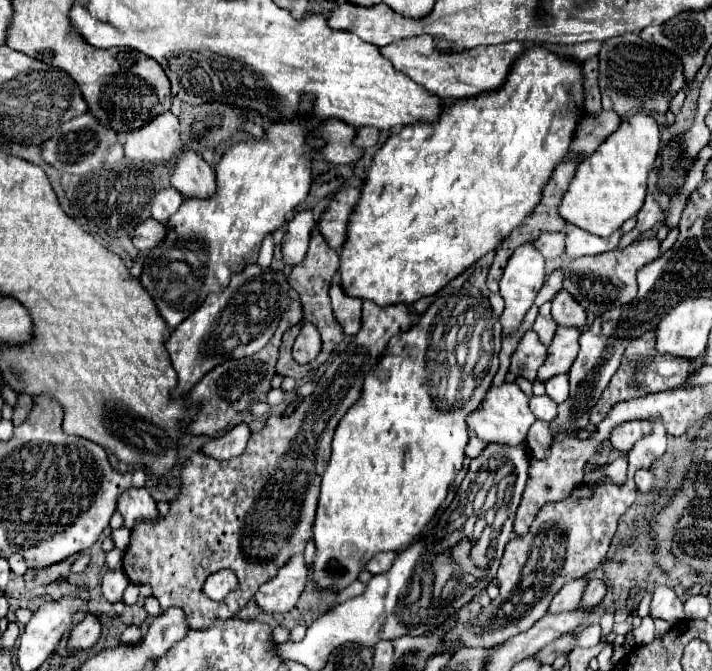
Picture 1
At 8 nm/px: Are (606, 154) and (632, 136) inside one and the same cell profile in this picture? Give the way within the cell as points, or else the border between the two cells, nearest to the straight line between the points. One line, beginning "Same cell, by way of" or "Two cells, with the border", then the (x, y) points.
Same cell, by way of (616, 154)

